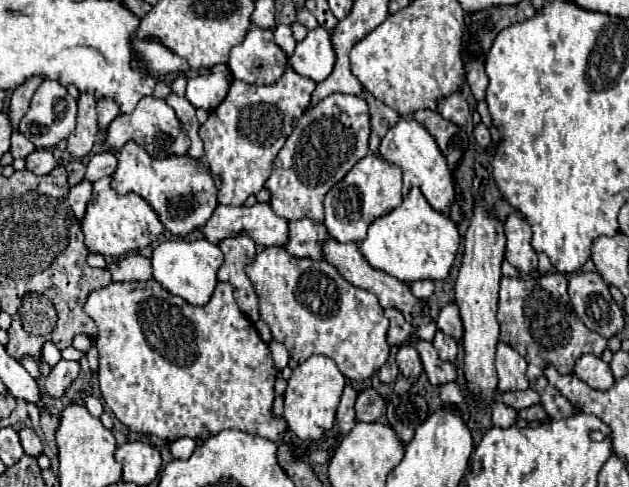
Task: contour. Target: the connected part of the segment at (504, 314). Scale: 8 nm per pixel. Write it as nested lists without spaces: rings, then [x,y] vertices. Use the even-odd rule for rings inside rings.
[[[559,272],[549,276],[541,276],[535,282],[527,284],[523,278],[501,278],[499,290],[499,310],[497,318],[501,324],[499,340],[521,352],[527,360],[527,380],[529,386],[541,396],[541,406],[545,408],[549,420],[561,420],[573,416],[577,408],[553,386],[549,386],[545,378],[545,368],[553,366],[559,374],[571,374],[575,360],[583,354],[601,356],[607,348],[607,340],[591,332],[573,310],[569,310],[569,294],[567,294],[567,278]],[[547,386],[547,388],[545,388]]]

